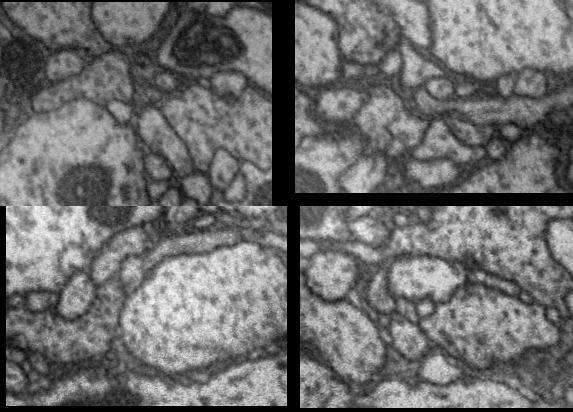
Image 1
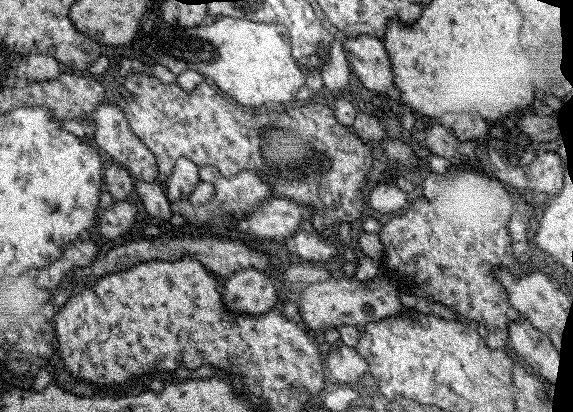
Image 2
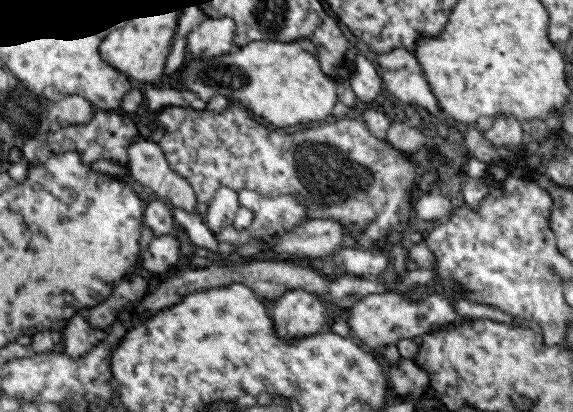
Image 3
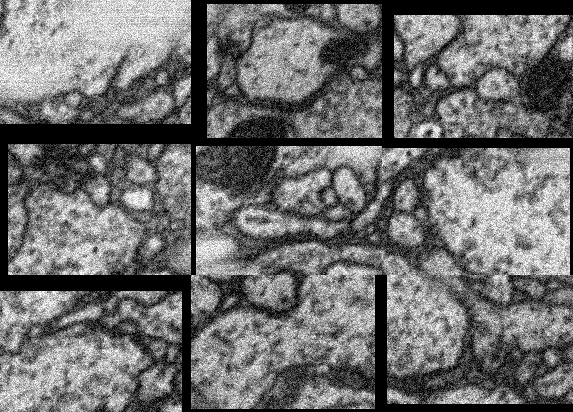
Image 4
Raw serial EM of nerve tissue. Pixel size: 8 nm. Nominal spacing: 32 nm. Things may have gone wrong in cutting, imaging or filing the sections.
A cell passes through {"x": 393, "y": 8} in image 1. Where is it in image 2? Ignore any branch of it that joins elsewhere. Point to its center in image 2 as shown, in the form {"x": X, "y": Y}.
{"x": 369, "y": 59}

